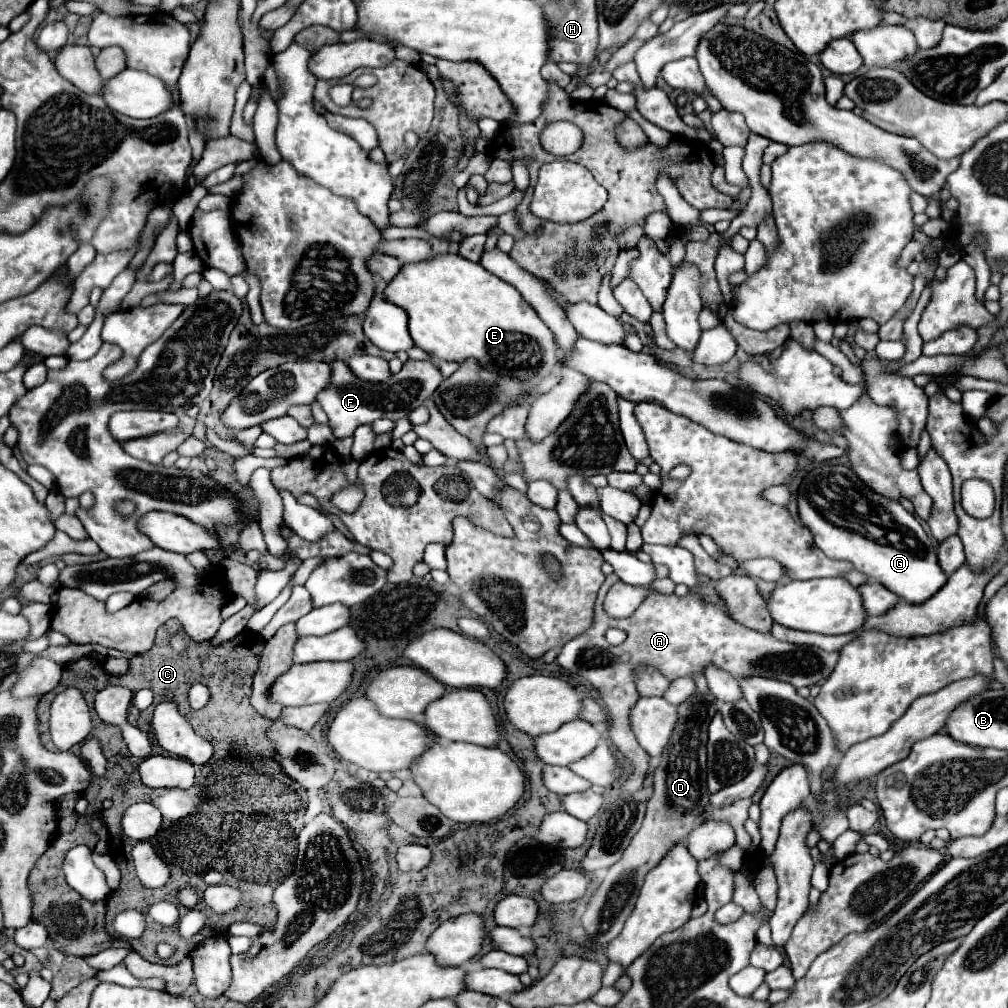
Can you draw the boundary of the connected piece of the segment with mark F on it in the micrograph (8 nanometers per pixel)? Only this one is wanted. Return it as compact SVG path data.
M344 361L330 363L332 375L330 375L330 387L324 389L324 393L318 393L318 401L328 415L328 425L336 439L344 439L354 433L356 427L374 423L376 419L392 419L398 421L402 417L408 417L416 407L420 407L442 383L442 373L434 361L406 361L402 371L396 375L390 375L384 383L370 383L354 377L350 373L350 367Z

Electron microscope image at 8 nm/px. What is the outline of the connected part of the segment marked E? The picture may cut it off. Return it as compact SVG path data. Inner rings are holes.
M436 255L430 261L406 263L398 277L386 287L386 299L406 309L410 317L410 335L414 343L428 355L444 361L466 361L476 359L484 369L500 373L502 377L514 377L518 381L530 381L546 377L558 365L556 343L550 329L542 323L534 307L510 283L494 277L494 273L482 269L480 263L468 261L460 255Z

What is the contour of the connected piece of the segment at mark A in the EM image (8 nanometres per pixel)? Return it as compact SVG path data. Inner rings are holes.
M615 573L606 576L604 585L600 587L597 595L592 627L586 629L586 633L580 633L576 639L570 639L562 647L556 661L562 669L584 677L586 681L592 683L592 687L600 691L612 719L610 741L620 751L622 763L628 771L626 781L622 785L624 795L638 791L648 773L648 755L638 745L628 721L630 705L638 701L638 691L634 683L636 667L652 665L672 681L680 675L690 677L692 673L702 673L706 665L714 663L716 667L732 673L734 677L762 675L762 677L772 677L772 679L792 683L794 687L804 687L804 685L810 687L820 683L822 679L826 681L826 677L832 673L838 661L838 653L826 653L810 645L776 641L772 633L758 633L754 629L746 629L744 625L730 621L730 617L724 611L712 605L704 605L700 597L696 597L696 593L692 591L686 597L654 593L638 607L638 613L634 613L634 617L628 619L606 617L602 609L602 599L616 581L620 580ZM610 627L624 629L628 633L628 639L618 647L608 645L604 633Z

